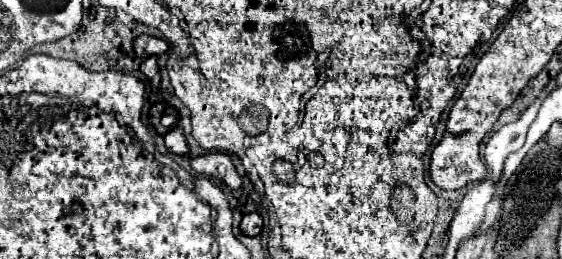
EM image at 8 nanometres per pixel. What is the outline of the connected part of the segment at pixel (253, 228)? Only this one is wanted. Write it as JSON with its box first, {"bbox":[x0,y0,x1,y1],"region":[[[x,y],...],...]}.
{"bbox":[240,212,262,236],"region":[[[258,212],[246,214],[246,216],[242,218],[242,222],[240,222],[240,230],[242,230],[242,234],[246,234],[246,236],[256,236],[256,234],[260,234],[260,230],[262,230],[262,218],[260,218],[260,214],[258,214]]]}

